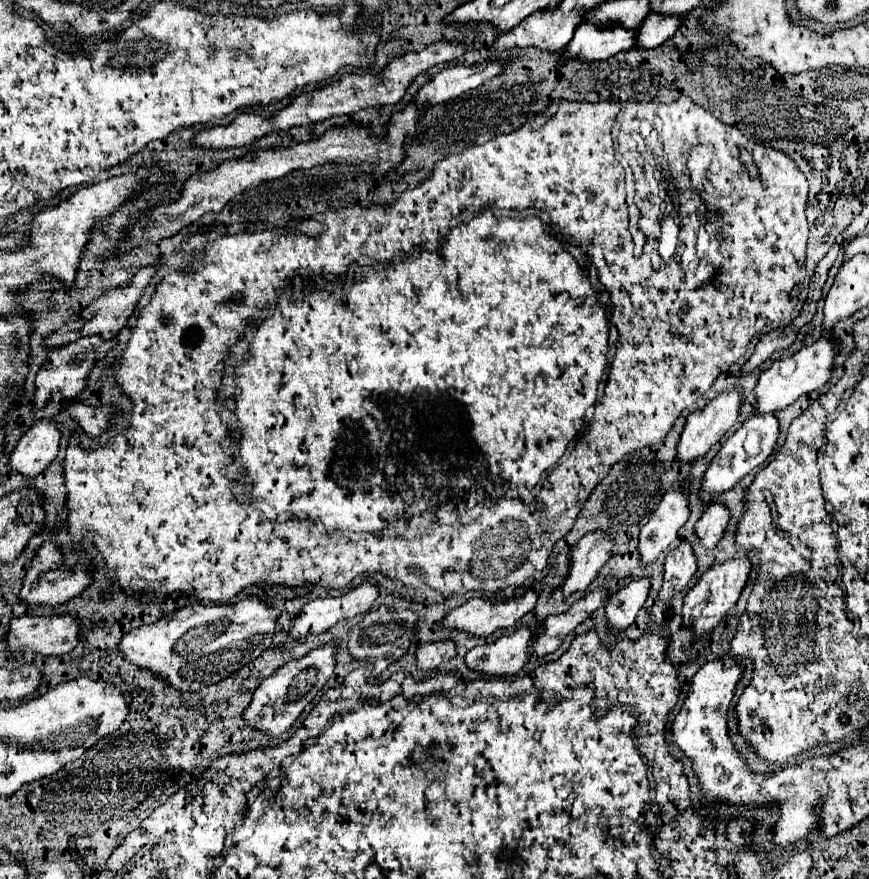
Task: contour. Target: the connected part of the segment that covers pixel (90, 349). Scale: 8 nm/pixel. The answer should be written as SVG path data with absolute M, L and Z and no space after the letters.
M79 338L77 342L65 346L65 348L57 348L57 350L51 350L45 358L45 362L41 364L37 376L35 376L35 398L33 398L33 404L31 404L31 412L39 412L47 398L51 396L51 392L59 390L65 398L75 398L83 388L85 388L85 378L91 370L91 366L95 364L97 358L105 356L107 350L111 350L115 346L113 340L103 340L103 338Z

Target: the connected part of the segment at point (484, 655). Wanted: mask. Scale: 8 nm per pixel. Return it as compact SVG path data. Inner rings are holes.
M541 622L533 626L521 626L513 634L505 634L497 638L491 644L477 646L469 650L463 658L463 664L479 674L489 674L489 676L511 676L517 674L523 664L527 662L527 652L533 634L541 628Z

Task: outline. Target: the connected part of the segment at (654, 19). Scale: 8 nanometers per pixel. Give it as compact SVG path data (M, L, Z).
M649 14L649 18L645 18L645 22L637 28L637 48L657 48L677 32L679 24L679 16Z

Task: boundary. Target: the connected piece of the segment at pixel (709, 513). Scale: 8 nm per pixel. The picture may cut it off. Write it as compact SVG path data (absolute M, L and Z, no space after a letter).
M709 504L699 522L695 524L695 536L699 538L703 548L715 548L721 540L725 526L729 522L729 510L723 504Z

